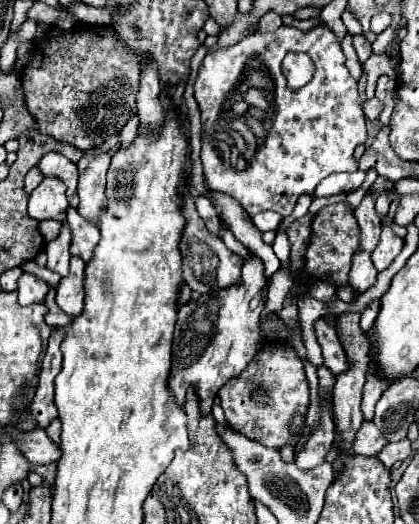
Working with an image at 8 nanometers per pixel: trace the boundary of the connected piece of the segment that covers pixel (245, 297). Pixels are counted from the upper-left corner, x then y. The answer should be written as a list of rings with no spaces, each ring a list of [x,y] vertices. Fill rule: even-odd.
[[[256,256],[244,260],[242,280],[242,286],[218,290],[218,294],[202,294],[198,300],[180,308],[172,342],[172,374],[168,382],[178,406],[184,406],[186,390],[194,388],[200,402],[200,414],[210,414],[218,390],[230,378],[238,376],[264,348],[260,314],[264,310],[262,288],[268,280],[264,276],[264,266]]]

